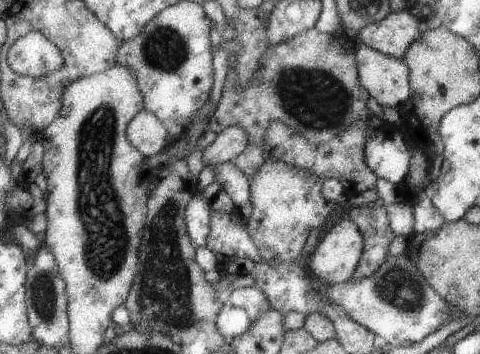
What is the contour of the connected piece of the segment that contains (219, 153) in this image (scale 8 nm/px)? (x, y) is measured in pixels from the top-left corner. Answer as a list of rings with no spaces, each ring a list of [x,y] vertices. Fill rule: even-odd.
[[[237,124],[230,125],[216,134],[216,138],[208,144],[202,153],[204,166],[230,161],[237,156],[248,143],[246,132]]]

